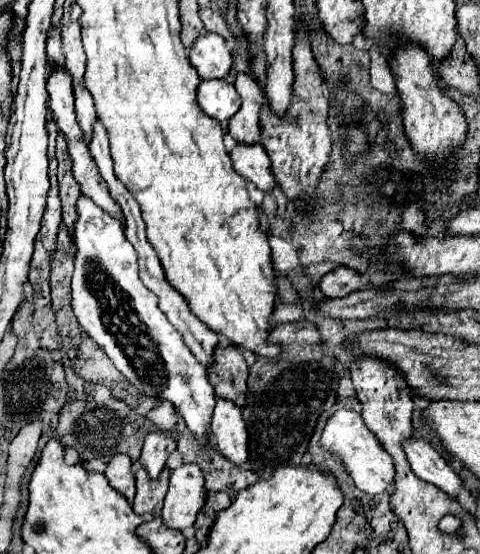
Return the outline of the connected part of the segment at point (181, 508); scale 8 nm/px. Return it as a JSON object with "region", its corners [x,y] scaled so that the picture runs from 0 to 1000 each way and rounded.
{"region":[[[408,836],[375,839],[354,854],[354,879],[338,919],[342,944],[371,958],[400,951],[417,915],[425,915],[425,901],[429,883],[417,843]]]}

